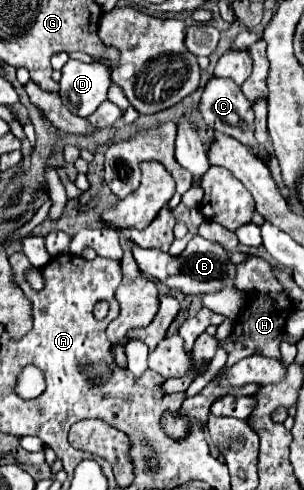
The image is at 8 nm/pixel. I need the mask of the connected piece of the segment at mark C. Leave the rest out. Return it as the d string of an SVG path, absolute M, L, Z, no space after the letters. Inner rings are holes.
M210 79L208 85L204 87L204 93L202 93L202 101L200 101L200 113L204 117L204 121L214 129L214 131L220 131L220 133L226 133L234 139L238 139L240 143L248 145L252 149L252 153L256 157L260 157L266 165L266 157L262 155L260 147L258 147L258 141L254 139L254 111L252 111L252 103L244 97L242 89L232 81L232 79Z

